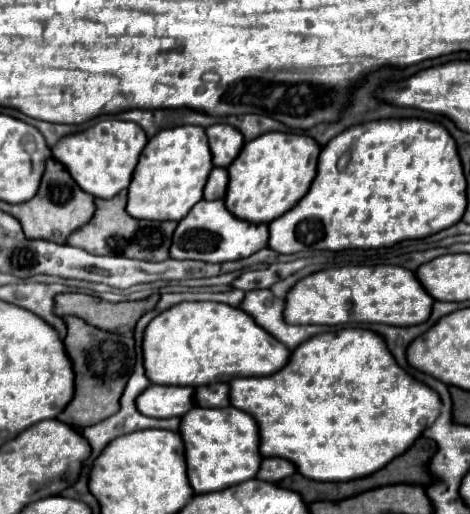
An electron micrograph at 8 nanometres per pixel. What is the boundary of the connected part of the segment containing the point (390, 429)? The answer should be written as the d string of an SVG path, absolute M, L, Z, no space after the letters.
M343 328L337 332L325 332L325 334L313 336L311 340L307 340L307 344L299 344L299 348L295 348L295 352L291 352L291 358L283 370L279 370L271 376L263 376L263 378L235 378L229 384L231 384L231 404L243 412L249 412L259 424L261 454L263 456L283 456L283 458L291 460L305 478L317 480L317 482L349 482L349 480L357 480L357 478L363 478L363 476L369 476L369 474L381 470L393 458L401 456L403 452L407 452L413 446L413 442L421 436L425 426L431 424L439 416L439 408L441 408L441 396L427 384L415 380L409 372L405 372L395 362L393 354L389 352L385 338L381 334L377 334L373 330L365 330L365 328Z

